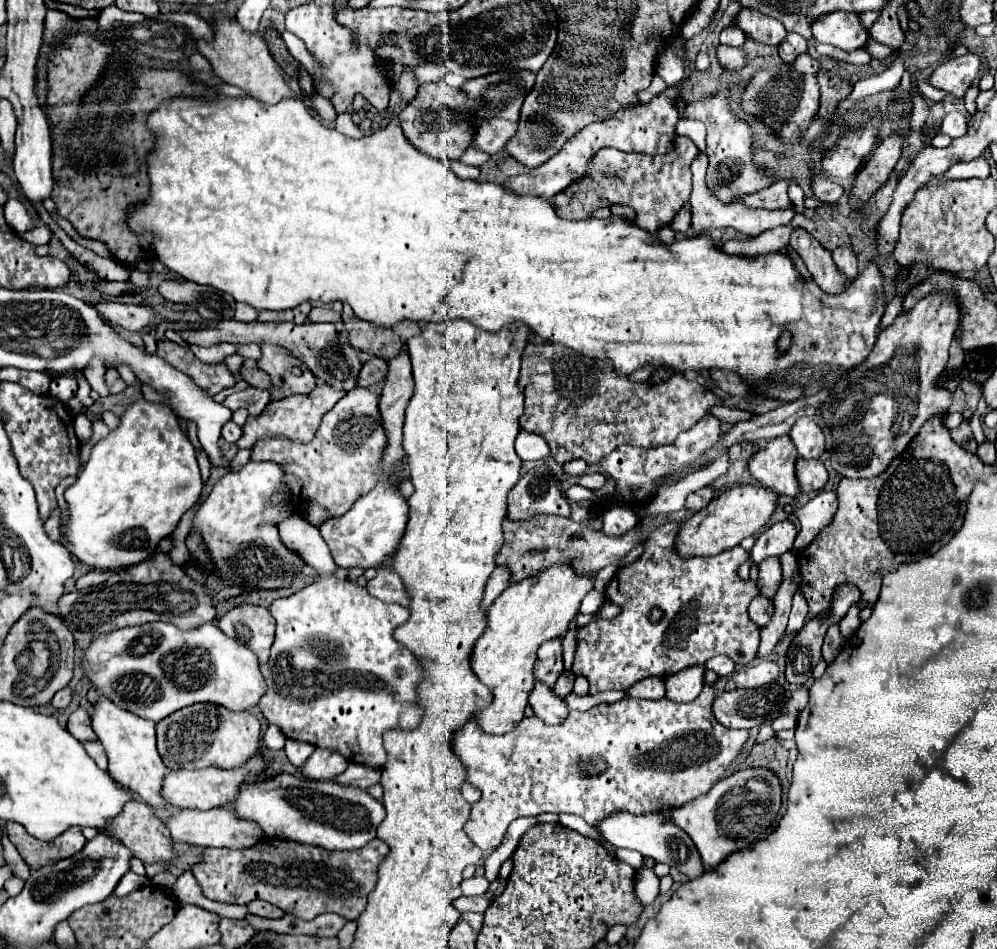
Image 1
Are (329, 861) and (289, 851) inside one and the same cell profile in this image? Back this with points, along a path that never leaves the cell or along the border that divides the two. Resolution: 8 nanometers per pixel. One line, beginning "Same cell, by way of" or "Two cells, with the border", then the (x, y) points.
Same cell, by way of (317, 866)

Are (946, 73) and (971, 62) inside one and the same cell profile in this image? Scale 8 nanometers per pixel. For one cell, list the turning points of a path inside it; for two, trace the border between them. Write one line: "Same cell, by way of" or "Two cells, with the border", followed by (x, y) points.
Same cell, by way of (953, 78)

